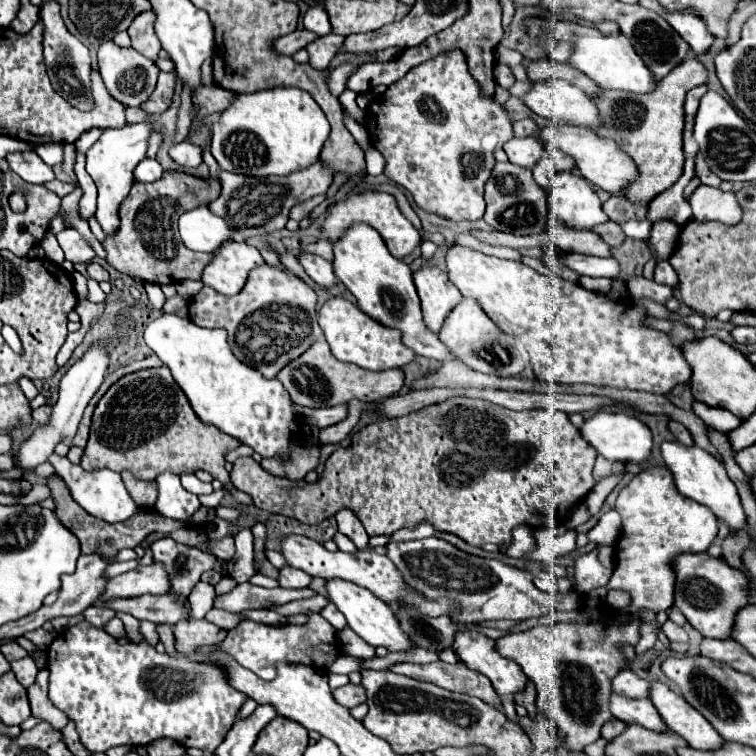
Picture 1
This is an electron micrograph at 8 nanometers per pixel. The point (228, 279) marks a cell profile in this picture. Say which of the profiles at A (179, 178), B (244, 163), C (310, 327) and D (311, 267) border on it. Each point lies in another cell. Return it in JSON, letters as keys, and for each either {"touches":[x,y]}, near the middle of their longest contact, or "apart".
{"A":{"touches":[208,264]},"B":"apart","C":{"touches":[235,293]},"D":"apart"}

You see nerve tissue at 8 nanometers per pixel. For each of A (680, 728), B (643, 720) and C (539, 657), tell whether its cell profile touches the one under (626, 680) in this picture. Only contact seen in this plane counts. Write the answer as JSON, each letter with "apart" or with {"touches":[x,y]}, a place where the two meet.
{"A":{"touches":[650,690]},"B":{"touches":[629,697]},"C":{"touches":[614,677]}}

